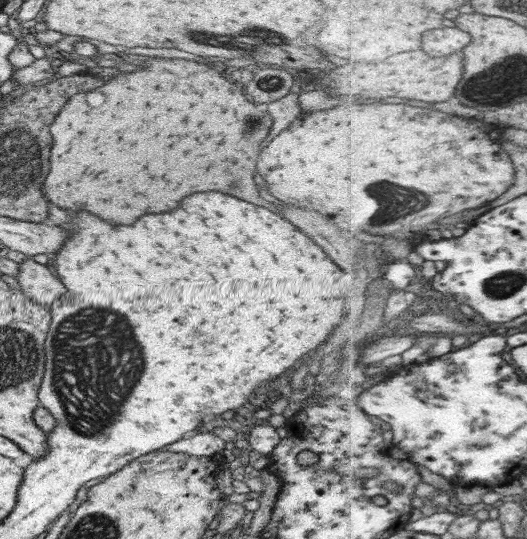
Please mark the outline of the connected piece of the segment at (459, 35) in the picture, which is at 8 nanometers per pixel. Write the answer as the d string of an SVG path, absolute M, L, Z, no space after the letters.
M456 25L454 27L443 27L444 29L436 29L434 35L432 33L424 35L422 49L428 55L434 55L434 57L452 55L462 51L472 41L472 35L462 31Z

